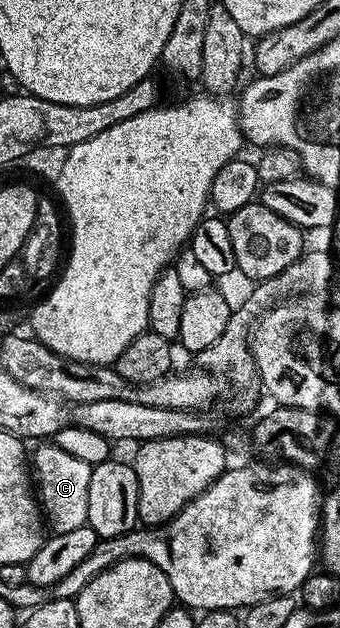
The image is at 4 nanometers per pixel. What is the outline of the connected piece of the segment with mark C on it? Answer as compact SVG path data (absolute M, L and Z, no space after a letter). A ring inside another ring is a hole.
M47 440L39 446L29 458L29 466L33 471L33 486L37 491L37 501L41 513L51 534L73 532L73 528L87 525L89 516L89 480L91 466L85 460L77 460L69 452L57 448L54 441Z

